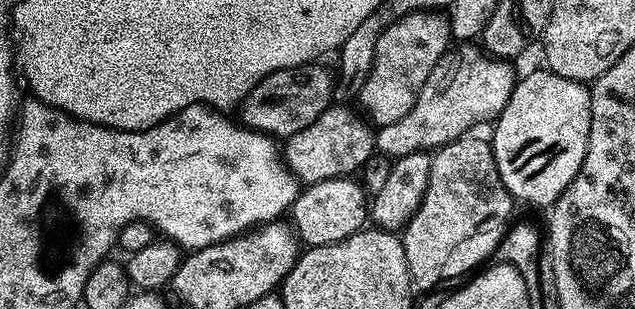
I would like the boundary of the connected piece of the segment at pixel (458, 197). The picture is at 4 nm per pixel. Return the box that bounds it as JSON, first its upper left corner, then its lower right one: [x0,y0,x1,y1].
[402,133,514,293]

